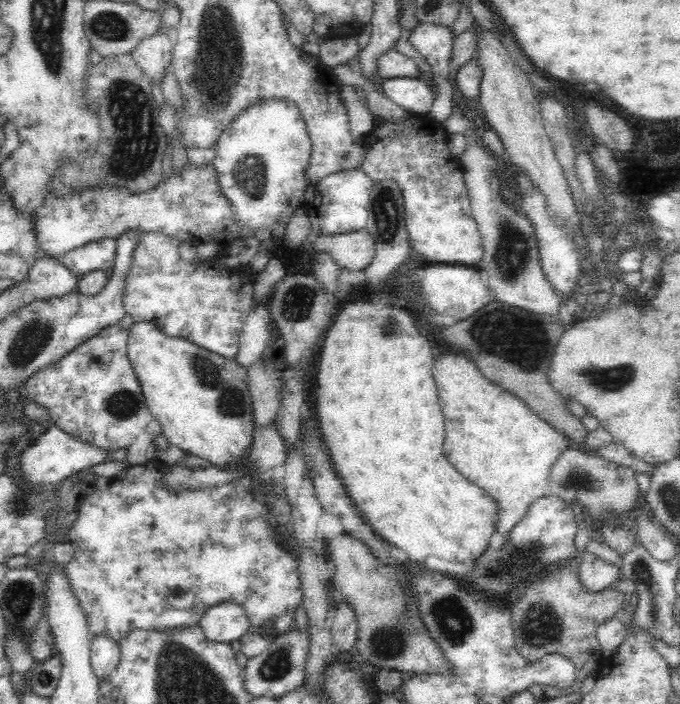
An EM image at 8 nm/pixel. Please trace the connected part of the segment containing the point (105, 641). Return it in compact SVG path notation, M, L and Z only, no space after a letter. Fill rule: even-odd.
M108 632L90 636L90 658L98 680L108 677L118 666L121 652L121 640L114 639Z

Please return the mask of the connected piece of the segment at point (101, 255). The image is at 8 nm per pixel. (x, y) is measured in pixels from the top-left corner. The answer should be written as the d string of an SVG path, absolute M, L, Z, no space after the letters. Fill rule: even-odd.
M101 238L65 252L62 261L72 272L83 275L89 270L110 270L114 265L116 255L117 240L115 238Z

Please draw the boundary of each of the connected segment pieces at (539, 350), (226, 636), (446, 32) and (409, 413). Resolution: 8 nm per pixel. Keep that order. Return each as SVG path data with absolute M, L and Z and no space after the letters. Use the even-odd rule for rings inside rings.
M498 301L488 302L470 318L446 328L444 336L450 346L472 357L486 378L520 397L538 416L566 434L568 439L579 443L587 451L594 451L596 448L590 447L586 436L600 427L600 422L588 414L581 418L571 414L564 395L554 389L548 377L555 348L564 332L564 328L560 328L561 319L530 314Z
M234 603L216 604L208 608L198 625L203 636L210 642L231 644L246 634L251 627L242 608Z
M421 22L411 32L409 41L427 60L432 72L443 74L453 70L454 28L438 22Z
M359 298L349 301L340 308L340 312L334 316L332 326L326 332L324 344L320 347L320 358L318 358L318 370L316 370L316 380L318 388L314 390L316 396L316 414L320 426L322 441L327 447L326 452L333 465L333 470L342 479L348 496L354 502L359 514L366 523L380 535L386 542L398 546L402 552L408 556L408 563L422 567L430 556L442 558L446 562L466 562L466 560L476 560L480 558L488 546L490 538L496 534L496 524L500 520L501 507L493 497L488 496L480 486L474 482L466 480L454 465L448 462L444 456L444 416L442 416L441 406L437 395L436 383L434 380L433 368L435 359L432 356L430 343L420 334L416 327L416 315L412 311L404 308L376 308L374 304L364 304Z

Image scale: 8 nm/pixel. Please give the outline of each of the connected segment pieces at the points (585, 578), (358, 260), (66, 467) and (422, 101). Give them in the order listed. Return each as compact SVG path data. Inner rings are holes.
M584 551L580 566L580 580L590 591L601 591L614 587L622 578L620 565Z
M366 227L342 234L314 236L313 240L315 251L328 249L334 261L348 271L367 267L376 254L374 237Z
M51 424L46 432L30 440L30 445L18 456L17 464L20 465L18 472L22 479L36 483L37 488L40 488L40 485L55 483L57 480L73 475L76 471L108 462L110 452L112 449L88 443L80 435L69 433L66 429Z
M403 77L384 79L382 82L384 94L406 110L426 113L433 103L435 90L426 80Z

